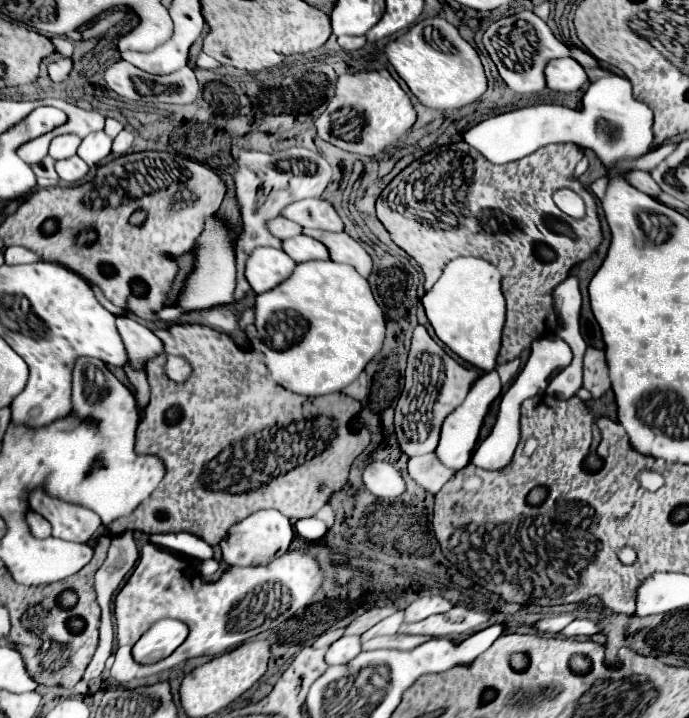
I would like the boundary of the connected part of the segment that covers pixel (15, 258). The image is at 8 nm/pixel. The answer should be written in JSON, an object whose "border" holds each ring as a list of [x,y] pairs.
{"border":[[[10,246],[4,250],[4,262],[6,264],[24,264],[24,262],[40,262],[42,258],[38,258],[34,252],[22,248],[22,246]]]}

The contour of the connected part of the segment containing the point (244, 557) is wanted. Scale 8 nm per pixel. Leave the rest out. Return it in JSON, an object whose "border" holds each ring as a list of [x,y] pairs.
{"border":[[[260,510],[244,520],[236,522],[230,526],[228,534],[220,540],[220,550],[222,550],[222,560],[228,566],[262,566],[270,564],[274,558],[282,556],[290,542],[294,538],[292,524],[286,516],[282,516],[278,510]]]}

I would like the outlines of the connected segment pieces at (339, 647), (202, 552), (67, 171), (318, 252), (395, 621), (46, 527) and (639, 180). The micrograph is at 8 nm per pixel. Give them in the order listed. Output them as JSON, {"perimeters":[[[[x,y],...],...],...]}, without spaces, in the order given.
{"perimeters":[[[[342,636],[338,638],[326,652],[326,664],[346,664],[360,652],[360,638],[358,636]]],[[[172,532],[172,534],[152,534],[150,542],[156,546],[162,546],[166,550],[178,552],[178,554],[186,554],[190,558],[196,560],[206,560],[212,558],[212,548],[200,540],[198,536],[190,534],[190,532]]],[[[70,156],[70,158],[64,158],[64,160],[58,160],[56,162],[56,172],[58,176],[64,180],[64,182],[78,182],[80,178],[84,178],[88,174],[88,166],[82,158],[78,156]]],[[[294,236],[282,242],[282,250],[296,262],[308,262],[308,260],[328,260],[328,248],[320,244],[314,238],[308,236]]],[[[398,610],[398,612],[394,612],[392,616],[380,620],[378,624],[374,624],[374,626],[370,628],[370,638],[382,636],[382,634],[396,634],[398,628],[400,628],[400,624],[402,624],[402,618],[404,618],[404,616],[402,616],[402,610]]],[[[38,514],[38,520],[26,520],[26,524],[28,524],[28,528],[30,528],[30,534],[34,536],[34,538],[48,538],[50,536],[50,522],[46,520],[46,518],[42,518],[40,514]]],[[[636,170],[632,172],[632,182],[646,194],[654,194],[654,198],[662,192],[660,186],[654,182],[654,178],[648,174],[648,172],[642,172],[642,170]]]]}

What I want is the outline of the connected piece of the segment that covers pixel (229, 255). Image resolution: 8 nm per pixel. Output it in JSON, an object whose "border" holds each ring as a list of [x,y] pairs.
{"border":[[[218,216],[208,218],[206,230],[198,238],[194,250],[198,254],[196,268],[190,274],[188,284],[184,286],[184,290],[182,290],[182,294],[180,294],[176,304],[186,308],[186,310],[204,310],[204,308],[212,308],[212,306],[218,306],[218,304],[234,302],[234,286],[236,286],[234,238],[230,236],[228,226]]]}

